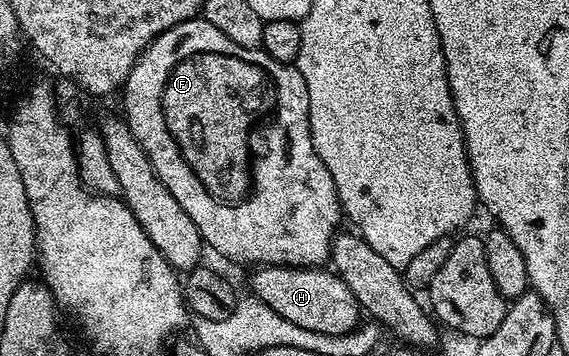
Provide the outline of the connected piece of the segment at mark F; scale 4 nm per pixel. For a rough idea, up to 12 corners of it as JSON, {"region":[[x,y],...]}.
{"region":[[203,17],[123,118],[202,240],[330,262],[343,212],[296,66]]}

